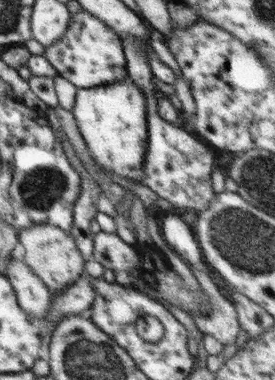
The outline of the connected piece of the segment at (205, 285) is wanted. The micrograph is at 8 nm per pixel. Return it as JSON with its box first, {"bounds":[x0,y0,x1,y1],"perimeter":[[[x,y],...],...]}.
{"bounds":[186,261,240,345],"perimeter":[[[186,261],[186,264],[195,275],[200,287],[205,291],[205,295],[209,297],[211,309],[213,309],[207,316],[196,316],[197,328],[203,335],[209,334],[223,345],[234,343],[240,331],[235,305],[221,294],[211,271],[198,270],[189,261]]]}

